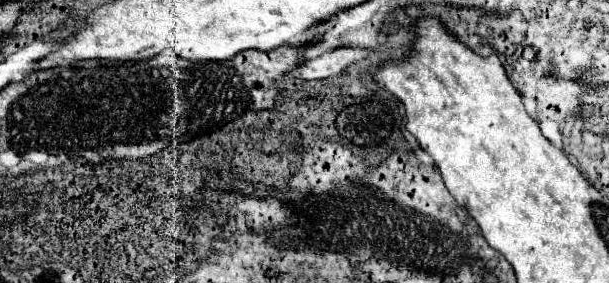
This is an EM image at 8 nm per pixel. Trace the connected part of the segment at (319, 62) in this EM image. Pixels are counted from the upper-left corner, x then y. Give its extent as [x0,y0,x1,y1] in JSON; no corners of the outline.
[294,47,370,81]

